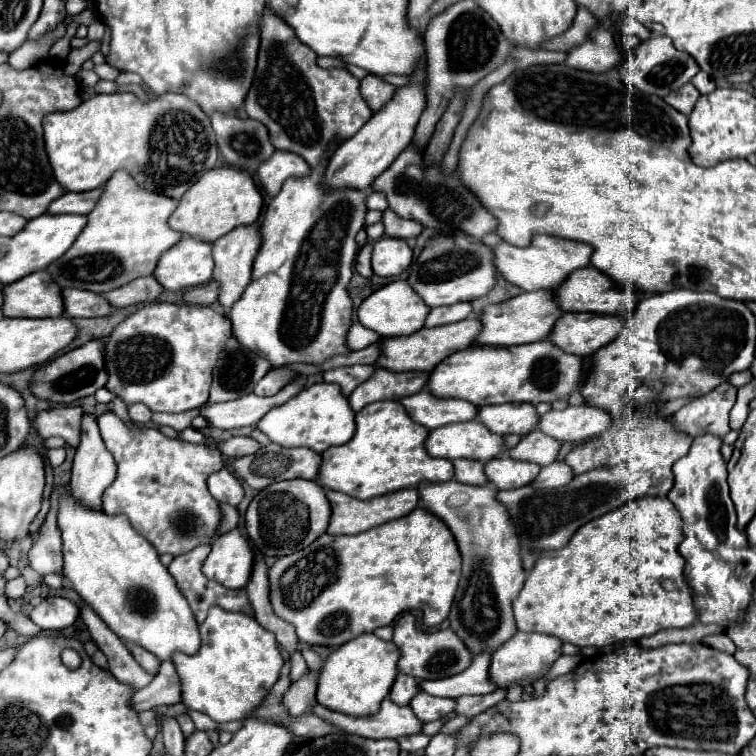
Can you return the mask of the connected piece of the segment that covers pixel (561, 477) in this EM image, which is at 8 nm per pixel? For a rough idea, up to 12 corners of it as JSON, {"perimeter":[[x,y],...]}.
{"perimeter":[[567,463],[541,469],[531,483],[535,489],[557,489],[573,479]]}

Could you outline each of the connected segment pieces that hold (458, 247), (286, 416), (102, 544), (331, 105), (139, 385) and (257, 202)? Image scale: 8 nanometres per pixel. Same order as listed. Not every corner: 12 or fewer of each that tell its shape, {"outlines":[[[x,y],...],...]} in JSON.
{"outlines":[[[465,233],[435,237],[409,285],[429,307],[495,287],[491,247]],[[339,385],[303,387],[255,427],[317,453],[353,437]],[[59,497],[67,581],[119,639],[195,655],[197,621],[125,515]],[[269,9],[243,109],[321,165],[373,115]],[[149,303],[109,335],[107,389],[181,413],[209,399],[231,321]],[[215,167],[181,197],[171,229],[217,241],[257,221],[253,177]]]}

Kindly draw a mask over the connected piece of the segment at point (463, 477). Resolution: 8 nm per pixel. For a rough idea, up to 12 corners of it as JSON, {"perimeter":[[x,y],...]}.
{"perimeter":[[455,459],[455,479],[485,485],[481,461]]}

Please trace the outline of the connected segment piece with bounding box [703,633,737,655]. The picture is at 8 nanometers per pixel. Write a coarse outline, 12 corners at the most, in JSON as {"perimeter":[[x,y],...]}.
{"perimeter":[[707,635],[705,645],[735,655],[733,641],[725,635]]}

